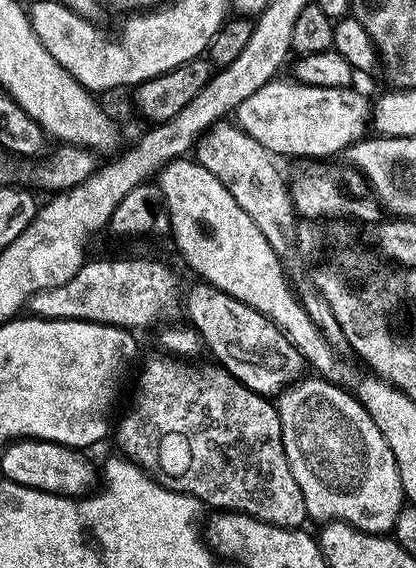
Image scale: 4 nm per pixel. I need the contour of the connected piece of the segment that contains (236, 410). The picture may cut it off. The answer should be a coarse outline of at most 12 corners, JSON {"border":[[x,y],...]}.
{"border":[[149,360],[126,457],[162,488],[306,523],[272,399]]}

